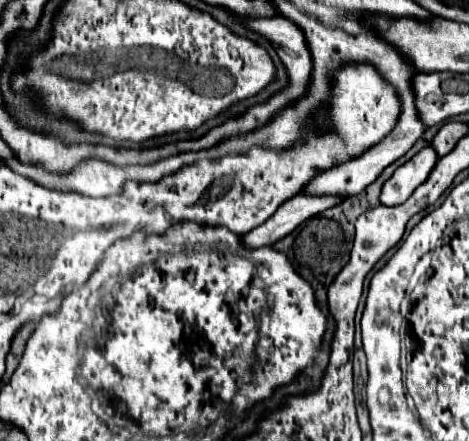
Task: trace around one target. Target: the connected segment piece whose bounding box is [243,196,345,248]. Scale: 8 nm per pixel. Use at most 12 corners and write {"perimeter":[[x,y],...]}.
{"perimeter":[[295,196],[243,236],[249,248],[271,246],[345,196]]}

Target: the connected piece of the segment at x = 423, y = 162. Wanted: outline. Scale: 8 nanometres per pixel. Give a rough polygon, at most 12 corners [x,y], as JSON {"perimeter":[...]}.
{"perimeter":[[425,146],[383,186],[381,204],[397,206],[429,178],[439,160]]}

